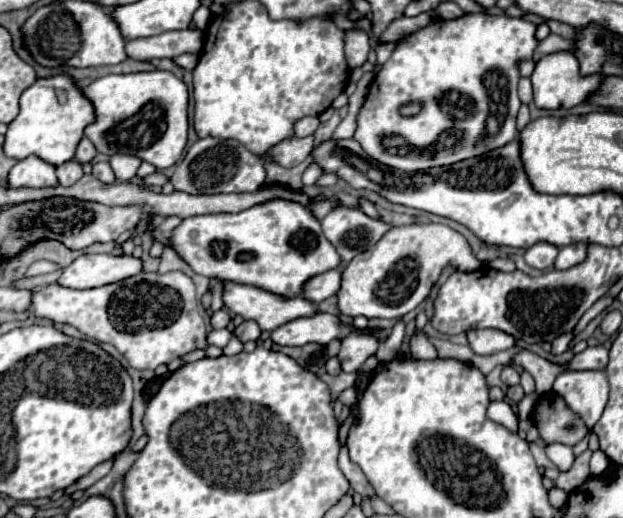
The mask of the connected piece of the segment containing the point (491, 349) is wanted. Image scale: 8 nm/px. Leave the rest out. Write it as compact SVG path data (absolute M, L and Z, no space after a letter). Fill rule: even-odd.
M470 330L468 342L470 342L470 348L482 356L508 350L516 344L514 336L510 336L502 330Z

